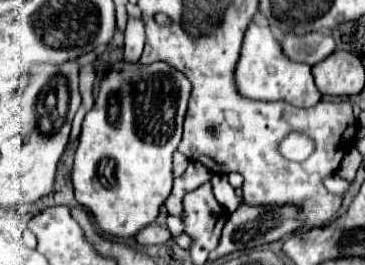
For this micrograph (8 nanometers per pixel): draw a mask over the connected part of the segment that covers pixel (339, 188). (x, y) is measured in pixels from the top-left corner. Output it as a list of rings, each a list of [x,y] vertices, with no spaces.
[[[337,174],[325,176],[325,178],[323,178],[323,184],[327,184],[327,190],[329,190],[331,194],[339,194],[339,196],[345,196],[345,192],[349,190],[349,182],[345,182],[343,178],[339,178]]]

